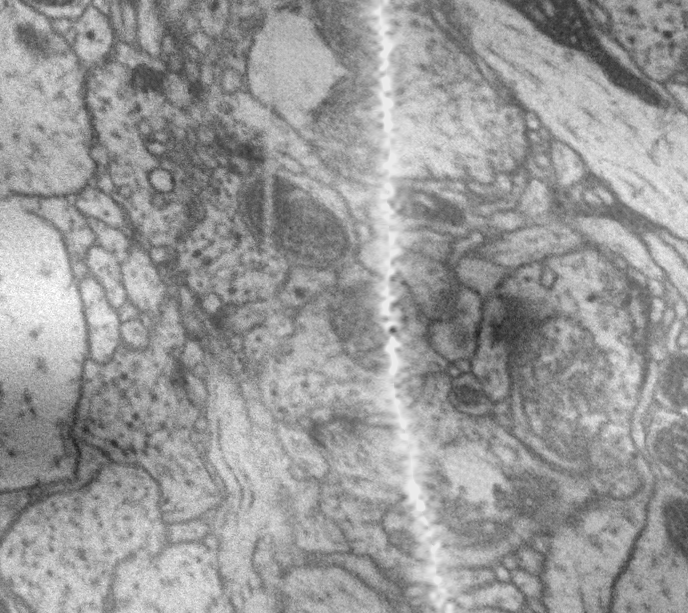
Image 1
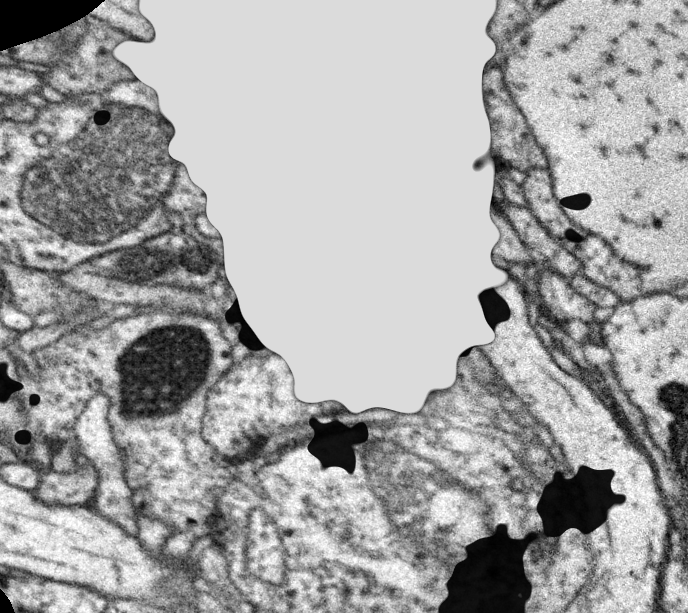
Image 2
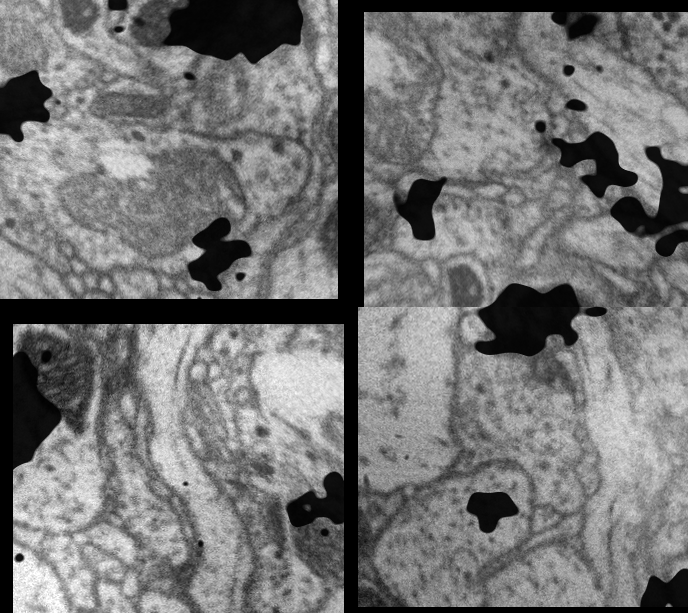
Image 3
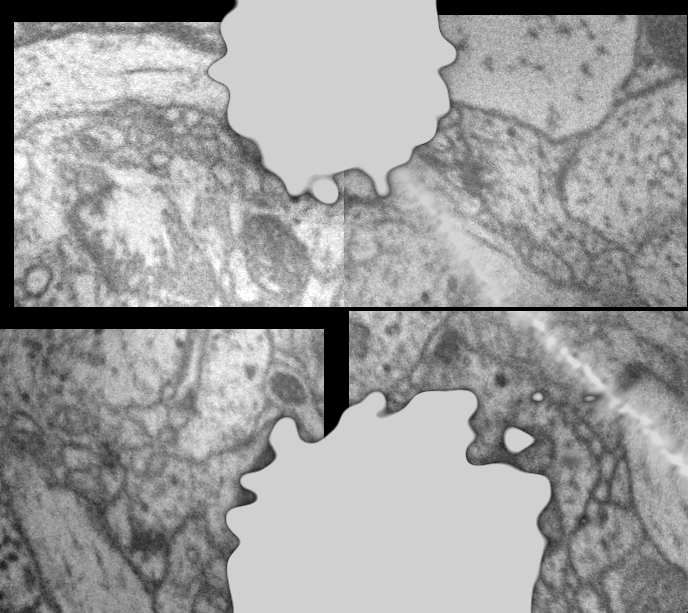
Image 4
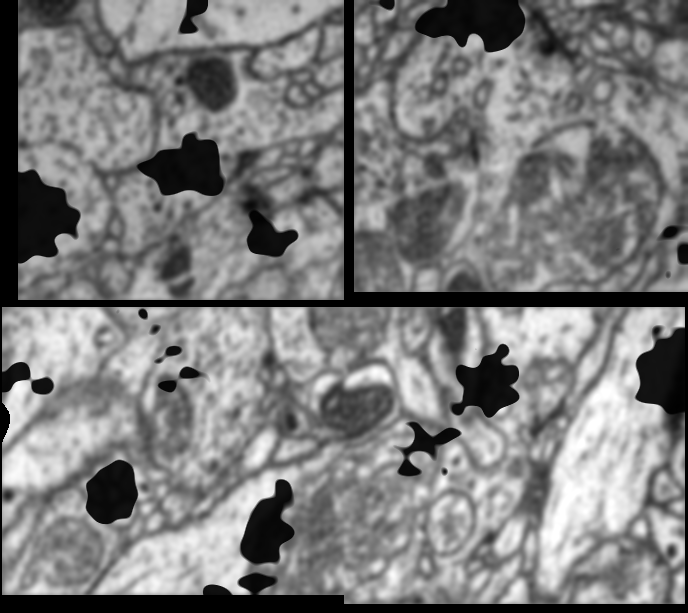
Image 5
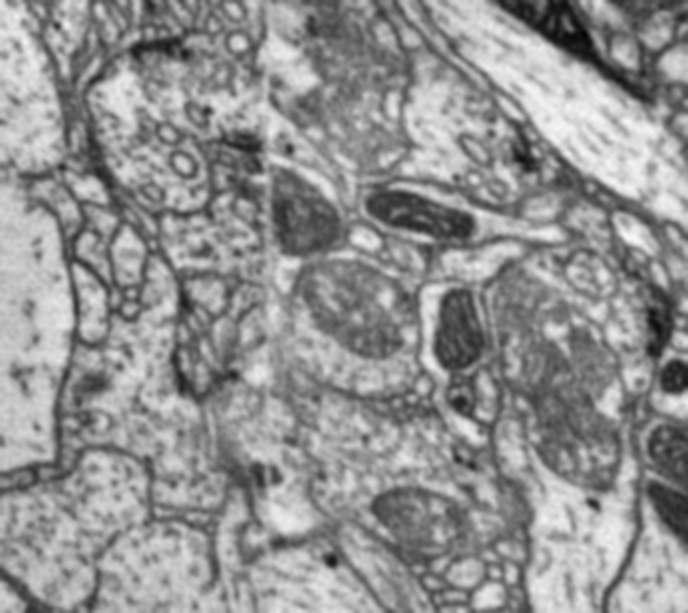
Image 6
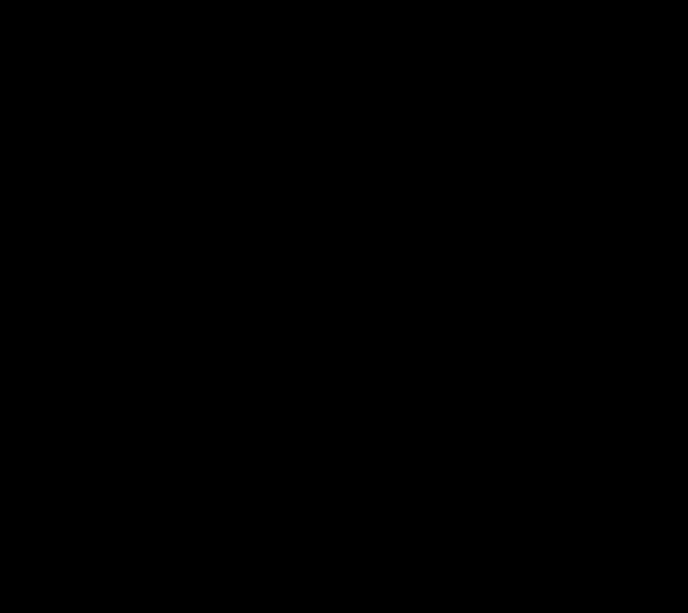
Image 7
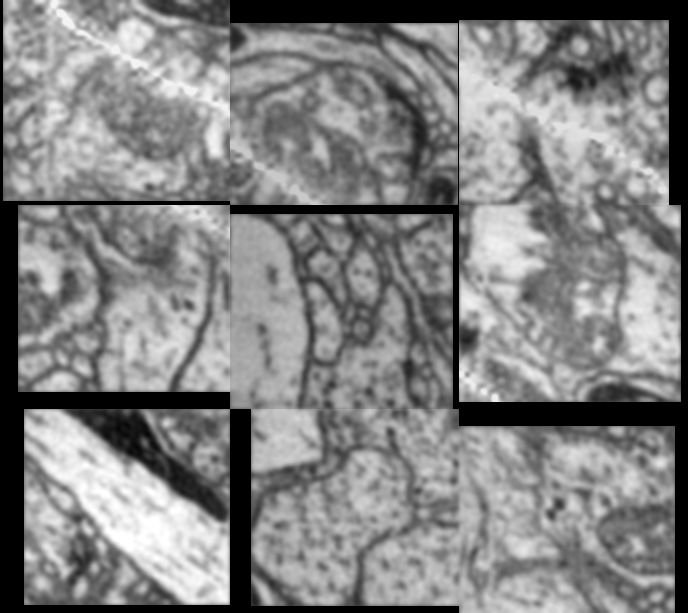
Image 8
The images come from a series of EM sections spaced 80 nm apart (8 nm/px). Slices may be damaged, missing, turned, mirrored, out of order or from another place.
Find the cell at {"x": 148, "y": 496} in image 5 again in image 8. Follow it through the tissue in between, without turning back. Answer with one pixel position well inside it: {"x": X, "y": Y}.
{"x": 33, "y": 364}

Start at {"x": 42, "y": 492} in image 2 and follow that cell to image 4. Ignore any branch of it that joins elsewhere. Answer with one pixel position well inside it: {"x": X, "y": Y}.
{"x": 190, "y": 553}

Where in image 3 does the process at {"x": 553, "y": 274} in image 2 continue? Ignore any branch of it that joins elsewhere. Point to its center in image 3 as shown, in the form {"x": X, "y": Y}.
{"x": 117, "y": 544}

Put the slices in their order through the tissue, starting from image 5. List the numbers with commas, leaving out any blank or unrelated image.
5, 6, 8, 1, 3, 4, 2

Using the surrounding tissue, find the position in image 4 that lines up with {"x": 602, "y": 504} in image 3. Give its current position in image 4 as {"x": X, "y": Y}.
{"x": 576, "y": 288}

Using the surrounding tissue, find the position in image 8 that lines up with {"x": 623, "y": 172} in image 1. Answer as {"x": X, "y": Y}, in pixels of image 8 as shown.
{"x": 182, "y": 577}

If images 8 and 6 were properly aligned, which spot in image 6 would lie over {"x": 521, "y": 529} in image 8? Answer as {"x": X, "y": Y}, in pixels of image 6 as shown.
{"x": 299, "y": 508}

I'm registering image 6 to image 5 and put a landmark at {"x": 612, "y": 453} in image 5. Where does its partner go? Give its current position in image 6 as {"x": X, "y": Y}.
{"x": 577, "y": 98}

